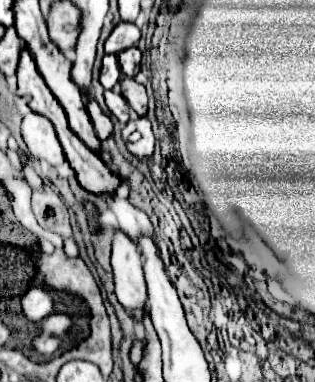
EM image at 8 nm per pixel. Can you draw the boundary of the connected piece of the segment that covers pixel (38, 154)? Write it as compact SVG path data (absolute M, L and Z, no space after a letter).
M32 111L26 113L22 119L22 137L34 159L44 159L54 167L64 163L64 153L56 141L52 123L46 117Z

